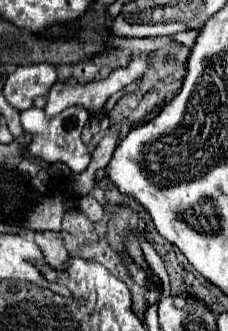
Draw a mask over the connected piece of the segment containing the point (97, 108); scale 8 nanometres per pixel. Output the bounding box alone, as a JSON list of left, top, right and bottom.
[43,52,151,118]

